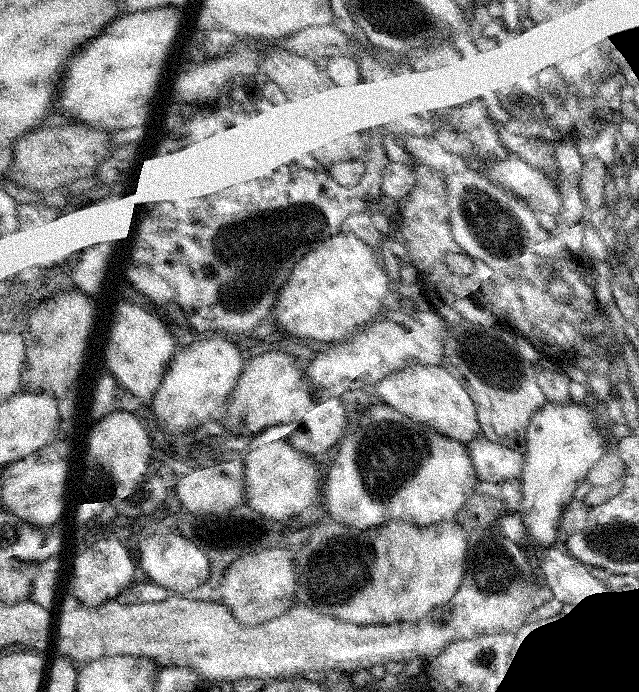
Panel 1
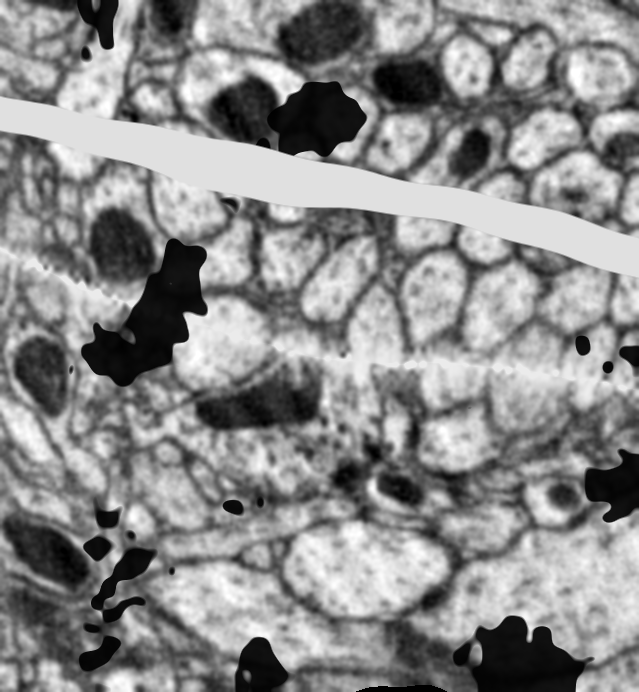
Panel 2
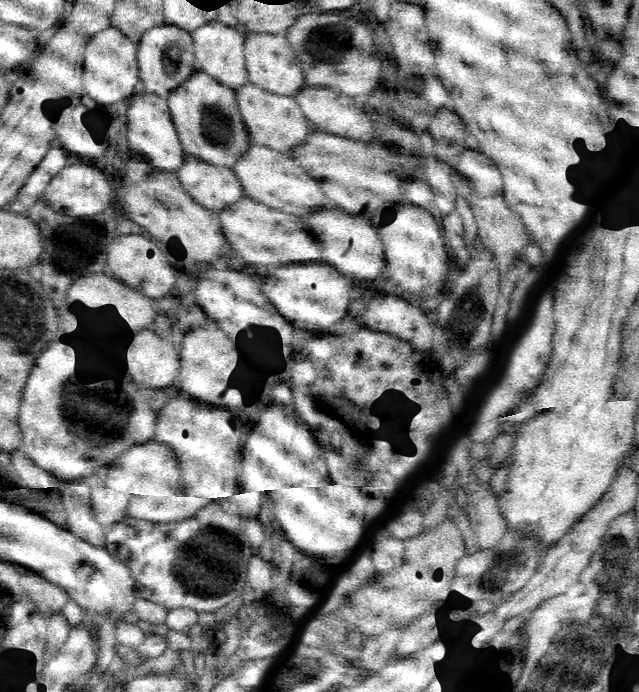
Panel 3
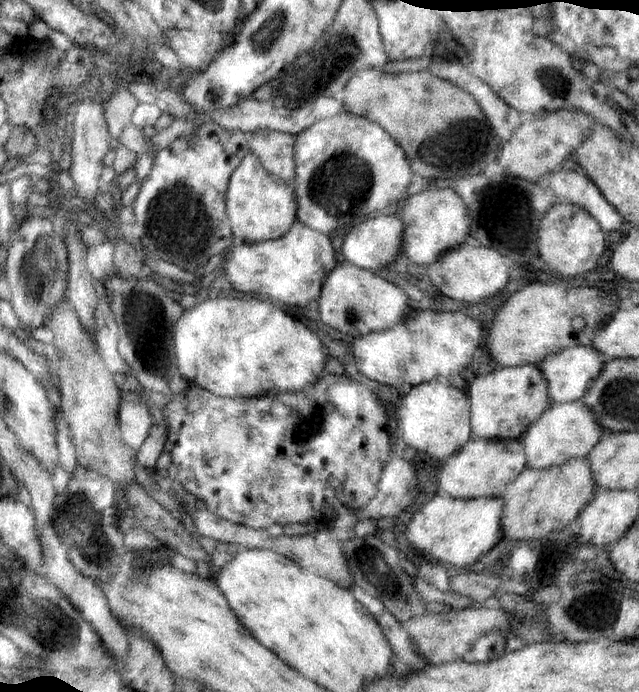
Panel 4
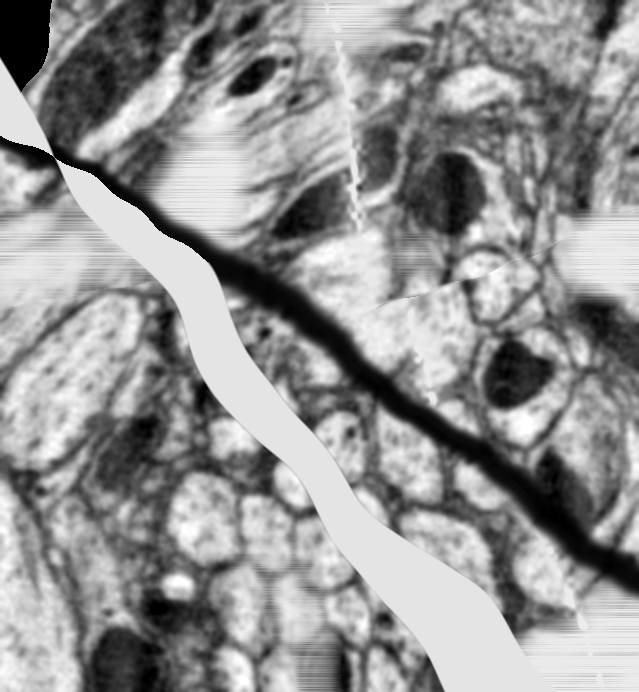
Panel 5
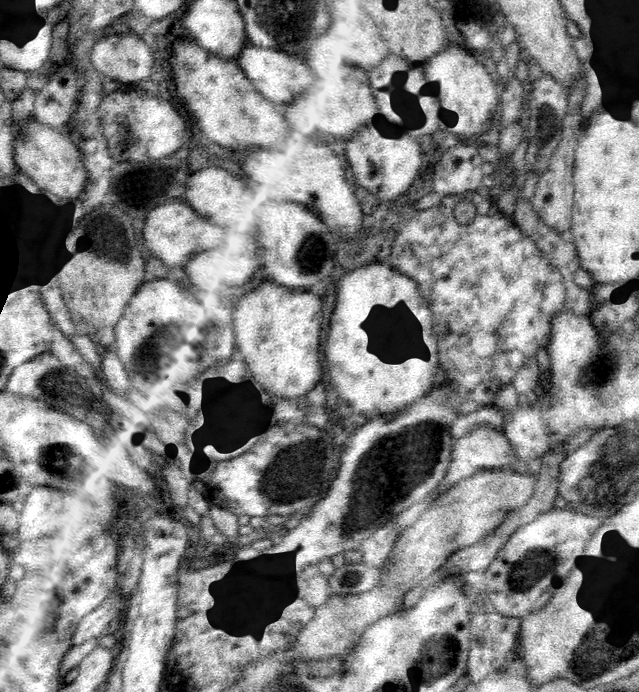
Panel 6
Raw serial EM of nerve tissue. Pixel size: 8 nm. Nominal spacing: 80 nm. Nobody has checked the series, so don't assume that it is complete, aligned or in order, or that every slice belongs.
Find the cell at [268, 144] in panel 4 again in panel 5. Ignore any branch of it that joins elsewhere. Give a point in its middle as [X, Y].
[532, 310]

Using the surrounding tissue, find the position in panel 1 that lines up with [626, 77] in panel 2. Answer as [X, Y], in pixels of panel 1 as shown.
[38, 593]

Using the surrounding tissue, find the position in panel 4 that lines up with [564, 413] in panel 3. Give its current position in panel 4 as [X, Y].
[210, 612]

